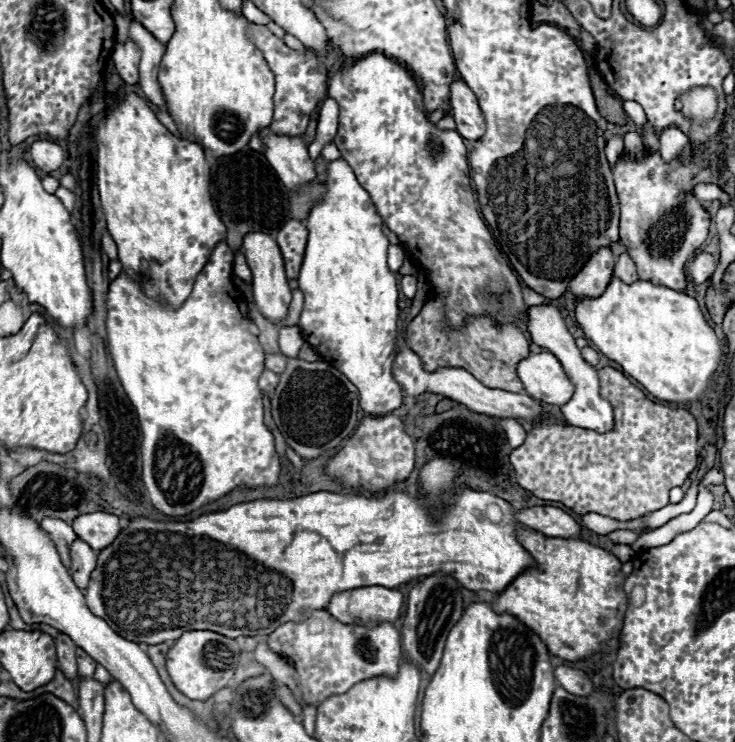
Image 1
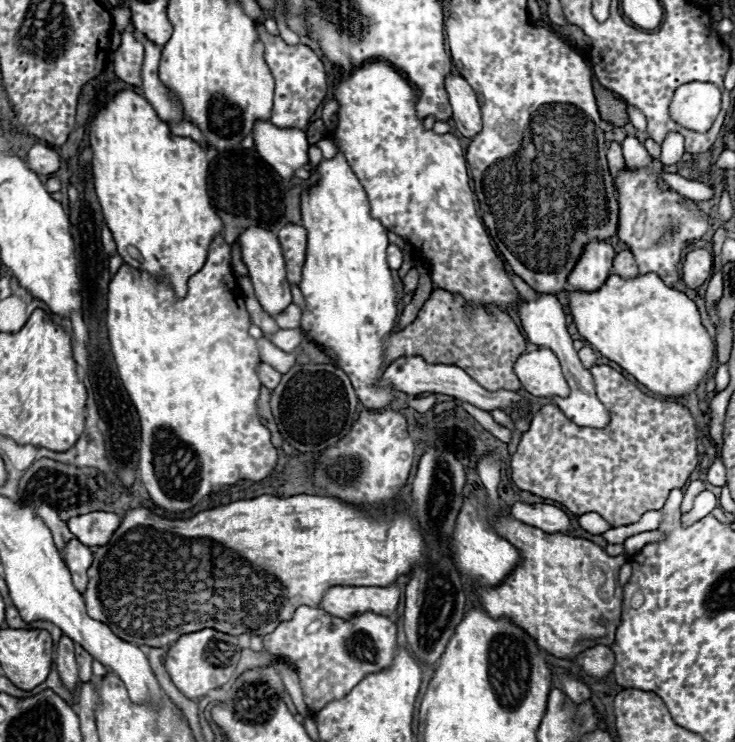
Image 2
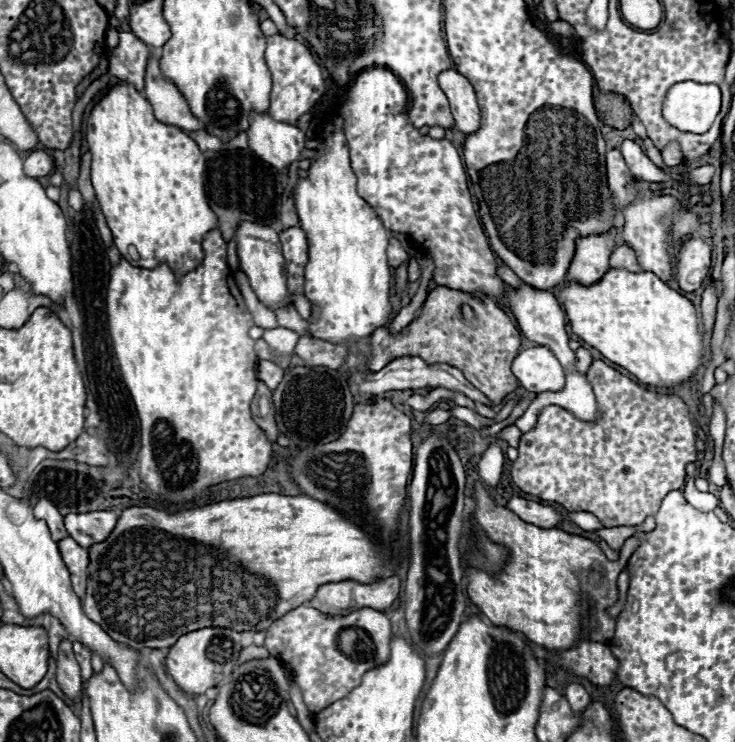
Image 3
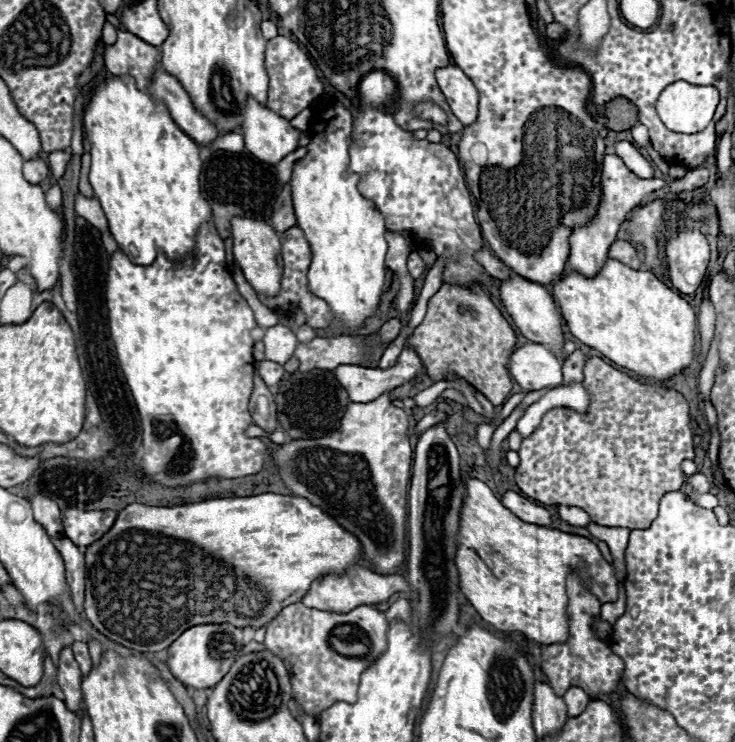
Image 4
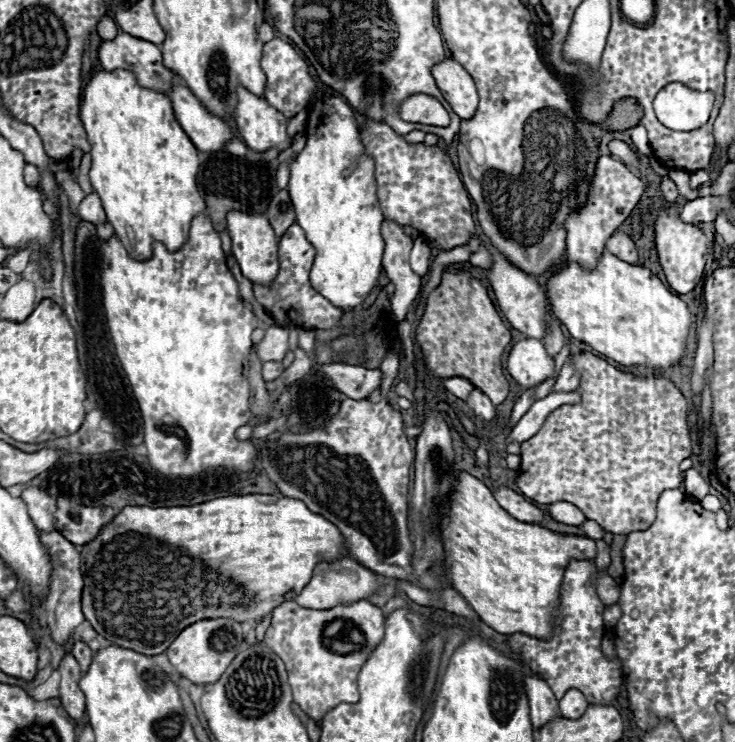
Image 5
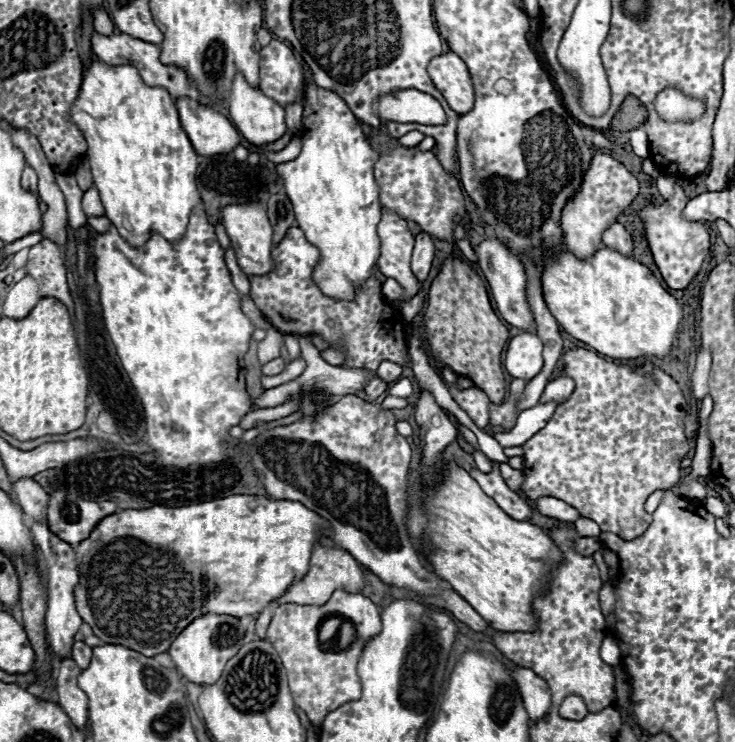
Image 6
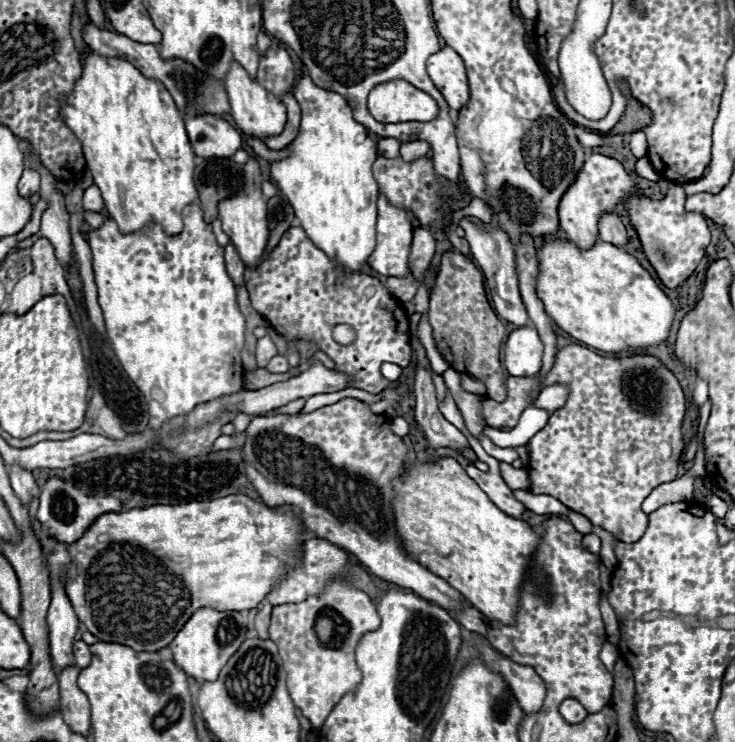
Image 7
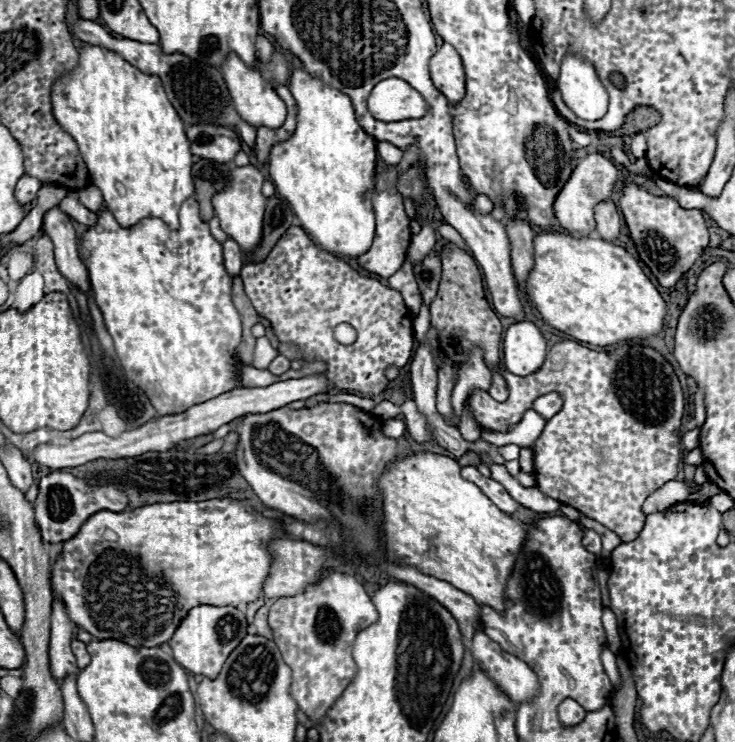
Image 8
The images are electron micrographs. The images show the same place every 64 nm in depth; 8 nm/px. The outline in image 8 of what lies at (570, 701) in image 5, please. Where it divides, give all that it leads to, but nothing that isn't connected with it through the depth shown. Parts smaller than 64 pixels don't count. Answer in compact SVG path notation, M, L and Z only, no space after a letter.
M564 700L558 708L558 718L562 726L576 726L584 720L584 716L586 716L586 710L574 700Z

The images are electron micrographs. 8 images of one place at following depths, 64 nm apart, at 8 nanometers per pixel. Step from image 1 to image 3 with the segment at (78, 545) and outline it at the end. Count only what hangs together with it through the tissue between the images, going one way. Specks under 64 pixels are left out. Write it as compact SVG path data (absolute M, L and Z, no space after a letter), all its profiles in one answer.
M64 538L58 542L60 554L70 570L70 578L72 578L72 588L76 592L76 596L82 600L84 598L84 590L86 590L86 566L88 566L88 552L84 548L80 548L72 538Z

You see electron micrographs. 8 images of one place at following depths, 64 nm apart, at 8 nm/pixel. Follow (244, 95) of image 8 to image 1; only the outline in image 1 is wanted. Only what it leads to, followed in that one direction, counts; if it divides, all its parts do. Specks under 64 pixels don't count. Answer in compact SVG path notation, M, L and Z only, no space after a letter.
M262 128L258 136L264 142L262 154L288 188L294 190L314 180L314 162L308 156L308 146L302 136L274 134L270 128Z

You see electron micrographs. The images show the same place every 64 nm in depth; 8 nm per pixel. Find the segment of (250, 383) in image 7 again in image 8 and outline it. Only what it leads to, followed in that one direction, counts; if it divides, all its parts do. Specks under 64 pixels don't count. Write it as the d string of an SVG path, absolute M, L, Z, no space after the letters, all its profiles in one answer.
M246 366L240 374L240 380L246 388L258 388L258 386L268 386L276 380L274 374L270 374L268 370L256 370L256 368L250 368Z

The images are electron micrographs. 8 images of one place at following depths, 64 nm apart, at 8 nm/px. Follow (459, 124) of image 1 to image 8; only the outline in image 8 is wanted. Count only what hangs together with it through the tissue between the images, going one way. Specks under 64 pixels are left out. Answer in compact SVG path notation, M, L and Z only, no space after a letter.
M444 42L438 48L438 52L430 58L430 74L432 82L440 92L444 92L450 104L458 104L464 98L464 68L454 46Z

